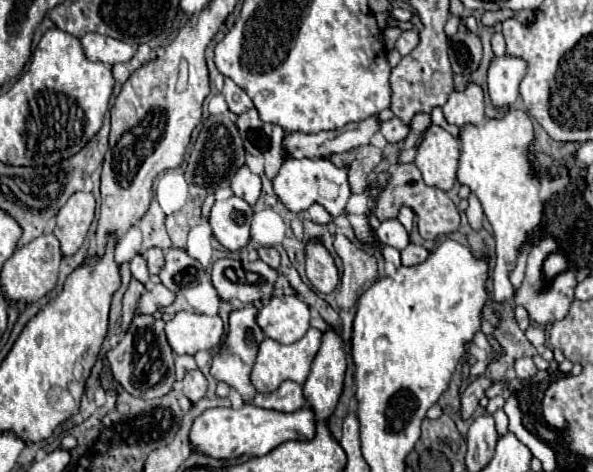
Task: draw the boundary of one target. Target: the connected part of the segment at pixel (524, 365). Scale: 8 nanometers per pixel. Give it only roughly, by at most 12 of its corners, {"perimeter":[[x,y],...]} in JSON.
{"perimeter":[[531,357],[517,359],[519,379],[533,379],[537,367]]}

